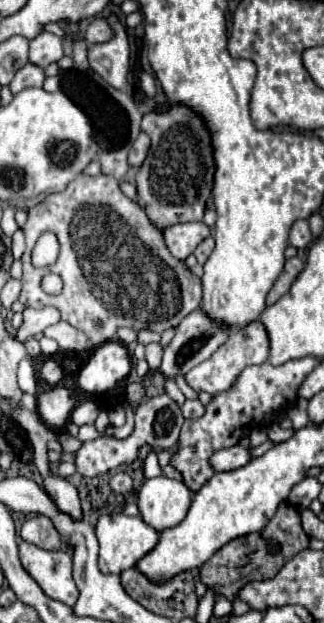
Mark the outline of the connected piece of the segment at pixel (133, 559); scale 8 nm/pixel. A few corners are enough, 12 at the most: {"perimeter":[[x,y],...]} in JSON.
{"perimeter":[[99,517],[101,573],[123,573],[159,541],[141,517]]}

